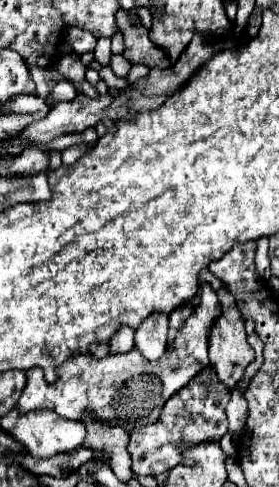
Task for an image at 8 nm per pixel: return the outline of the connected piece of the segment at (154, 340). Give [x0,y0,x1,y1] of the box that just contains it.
[135,313,169,361]

